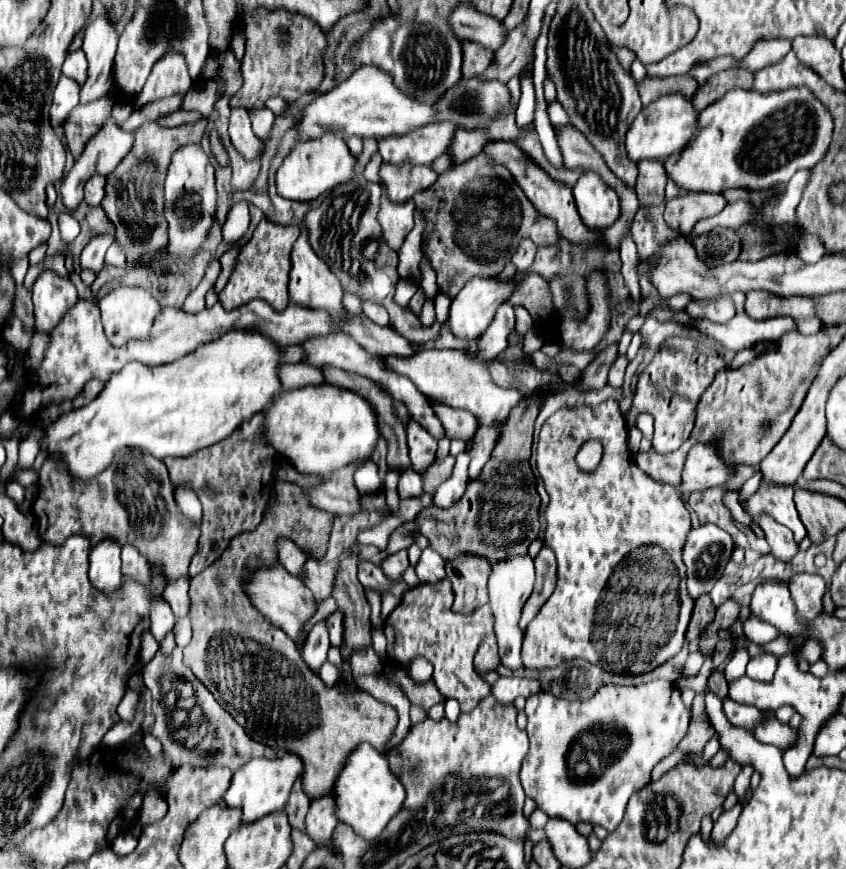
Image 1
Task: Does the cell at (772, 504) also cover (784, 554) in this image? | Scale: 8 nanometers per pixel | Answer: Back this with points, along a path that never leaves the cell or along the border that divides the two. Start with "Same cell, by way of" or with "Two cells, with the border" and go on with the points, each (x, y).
Two cells, with the border (753, 517), (759, 514), (770, 515), (778, 523), (786, 526), (787, 530), (791, 531), (794, 541), (798, 544)

